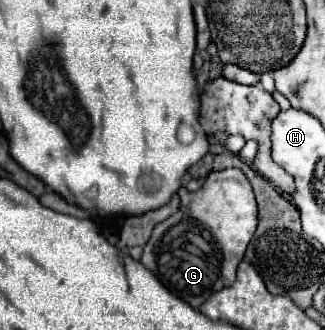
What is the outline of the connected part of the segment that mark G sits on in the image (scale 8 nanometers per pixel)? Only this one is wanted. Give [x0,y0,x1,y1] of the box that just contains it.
[140,169,258,309]

